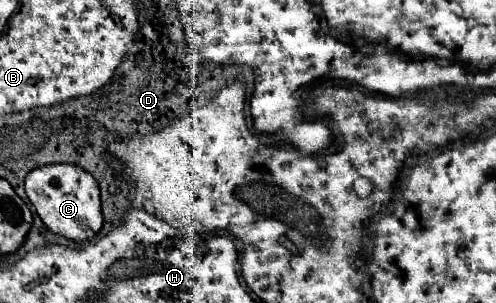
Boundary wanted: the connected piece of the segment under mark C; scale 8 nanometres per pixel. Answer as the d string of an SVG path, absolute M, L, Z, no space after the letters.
M44 165L32 169L24 179L24 191L34 205L40 219L46 227L58 235L66 235L76 241L84 241L94 237L102 227L102 211L100 211L100 191L96 179L80 169L78 165Z

